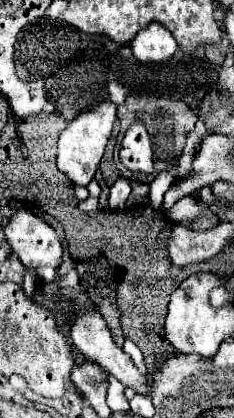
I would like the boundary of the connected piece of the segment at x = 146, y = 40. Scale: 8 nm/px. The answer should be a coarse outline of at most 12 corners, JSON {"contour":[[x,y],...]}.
{"contour":[[153,22],[133,38],[139,62],[167,62],[177,44]]}

